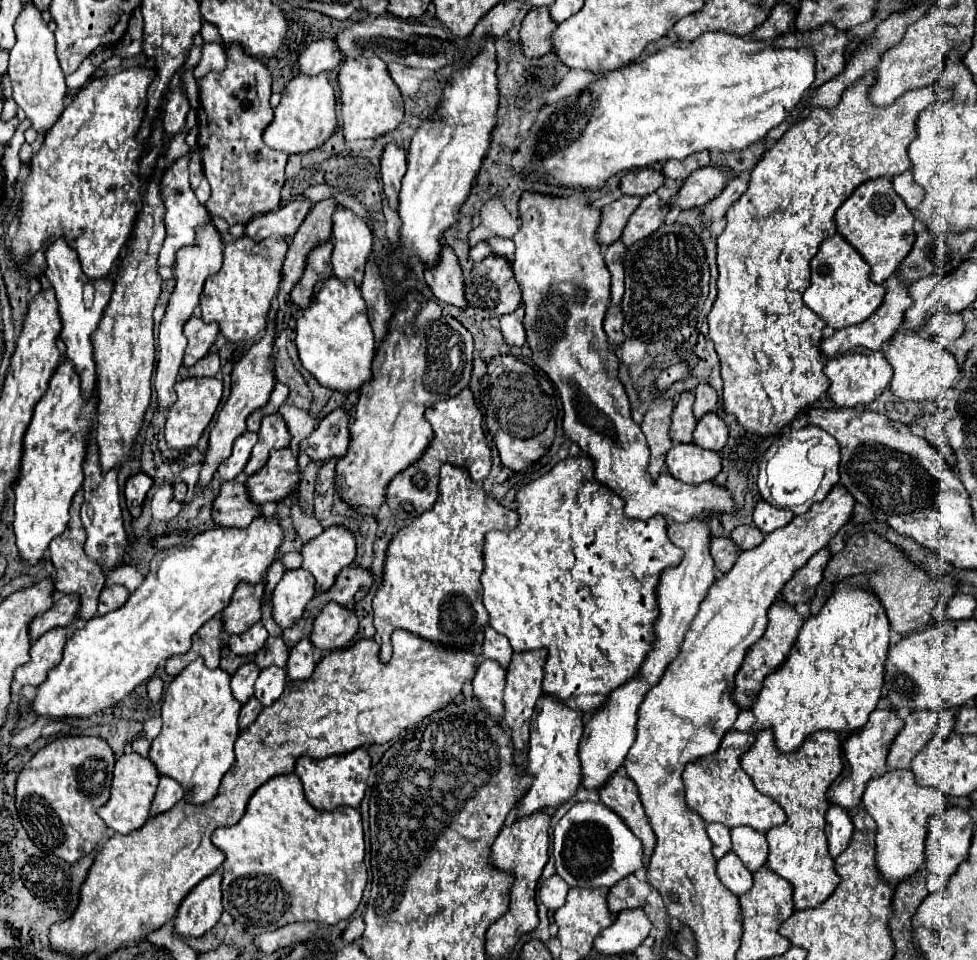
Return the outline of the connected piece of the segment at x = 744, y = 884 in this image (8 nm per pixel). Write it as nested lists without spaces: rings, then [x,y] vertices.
[[[729,852],[721,860],[717,860],[717,876],[735,896],[749,892],[751,884],[753,884],[751,872],[741,864],[741,860],[733,852]]]

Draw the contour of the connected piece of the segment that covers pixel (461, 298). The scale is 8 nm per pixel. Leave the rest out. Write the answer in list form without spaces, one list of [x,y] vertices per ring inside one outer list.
[[[447,244],[441,250],[439,264],[435,268],[425,270],[425,282],[439,302],[453,304],[459,310],[469,308],[469,302],[465,298],[465,284],[463,284],[459,260]]]

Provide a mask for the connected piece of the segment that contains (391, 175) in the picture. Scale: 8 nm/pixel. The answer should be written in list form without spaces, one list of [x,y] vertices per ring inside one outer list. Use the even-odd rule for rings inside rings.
[[[387,144],[381,156],[381,180],[383,180],[383,192],[389,198],[389,206],[393,210],[397,210],[397,194],[405,170],[407,170],[405,150],[399,148],[397,144]]]

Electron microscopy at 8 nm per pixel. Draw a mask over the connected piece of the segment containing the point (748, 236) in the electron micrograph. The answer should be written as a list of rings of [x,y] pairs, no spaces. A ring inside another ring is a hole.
[[[871,70],[869,74],[865,74],[863,78],[859,78],[853,86],[847,86],[847,90],[843,90],[843,98],[839,102],[839,106],[835,106],[831,112],[829,110],[811,110],[809,116],[801,118],[797,124],[793,124],[787,134],[777,140],[771,148],[765,150],[763,158],[755,164],[753,172],[751,172],[751,180],[749,180],[749,188],[745,190],[745,194],[731,204],[731,208],[727,210],[727,226],[721,232],[721,236],[717,238],[717,264],[719,264],[719,280],[717,280],[717,300],[707,316],[707,324],[709,324],[709,338],[715,344],[715,352],[721,360],[721,378],[723,378],[723,402],[725,402],[725,412],[733,414],[737,418],[737,422],[745,428],[745,430],[753,430],[759,436],[769,436],[769,434],[779,434],[781,428],[785,428],[787,424],[791,424],[791,420],[809,404],[817,402],[825,392],[827,392],[827,378],[823,374],[823,358],[819,352],[819,344],[821,344],[821,330],[825,328],[825,322],[821,318],[817,318],[817,314],[813,314],[801,300],[805,288],[811,282],[811,272],[809,272],[809,262],[811,258],[817,254],[819,244],[833,236],[837,232],[837,226],[833,222],[835,210],[853,194],[853,190],[857,186],[861,186],[867,180],[873,178],[893,178],[897,174],[903,174],[905,170],[911,168],[909,156],[907,156],[907,146],[909,142],[915,138],[915,122],[919,112],[929,106],[935,100],[949,100],[951,98],[951,90],[947,86],[941,86],[941,82],[935,82],[933,86],[925,86],[925,90],[909,90],[909,94],[903,94],[901,98],[897,98],[897,102],[893,102],[893,106],[873,106],[873,102],[869,102],[869,90],[875,82],[875,70]]]

